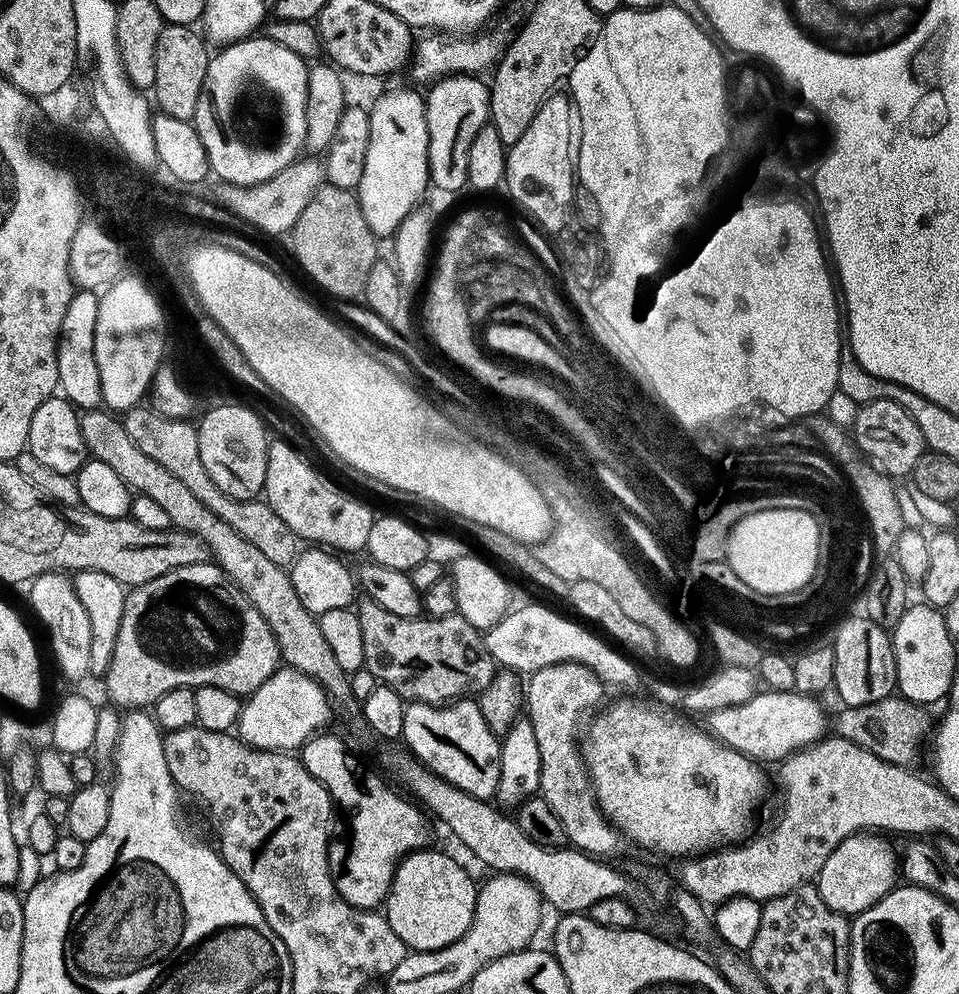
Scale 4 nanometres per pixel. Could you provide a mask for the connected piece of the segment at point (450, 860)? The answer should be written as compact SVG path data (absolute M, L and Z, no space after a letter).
M432 851L410 852L397 864L386 901L386 915L394 934L408 949L417 952L458 942L466 934L476 909L478 889L471 874L454 857Z

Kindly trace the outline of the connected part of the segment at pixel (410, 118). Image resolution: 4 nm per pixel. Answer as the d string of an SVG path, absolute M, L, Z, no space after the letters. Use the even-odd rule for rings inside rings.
M408 88L384 92L370 104L368 117L370 146L366 148L362 182L354 192L370 225L397 226L418 208L424 191L430 188L425 97Z

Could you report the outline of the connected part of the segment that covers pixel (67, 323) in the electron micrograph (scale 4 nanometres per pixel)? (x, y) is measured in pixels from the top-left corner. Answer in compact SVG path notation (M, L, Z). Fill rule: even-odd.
M77 291L72 297L70 306L60 327L60 345L58 346L58 388L65 400L80 410L99 409L100 379L98 362L94 354L94 338L98 326L100 296L95 292Z

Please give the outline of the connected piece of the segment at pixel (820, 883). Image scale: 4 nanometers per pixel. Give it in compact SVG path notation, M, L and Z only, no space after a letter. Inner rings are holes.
M857 834L846 838L826 858L826 866L816 875L814 881L818 894L822 894L822 902L830 906L830 910L841 912L849 918L857 916L862 910L874 906L898 884L898 856L891 852L876 834Z

